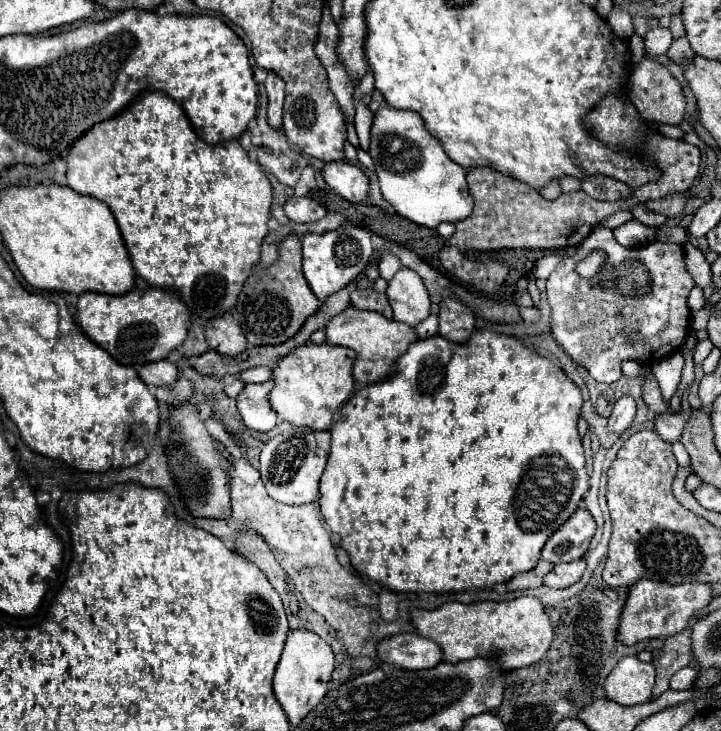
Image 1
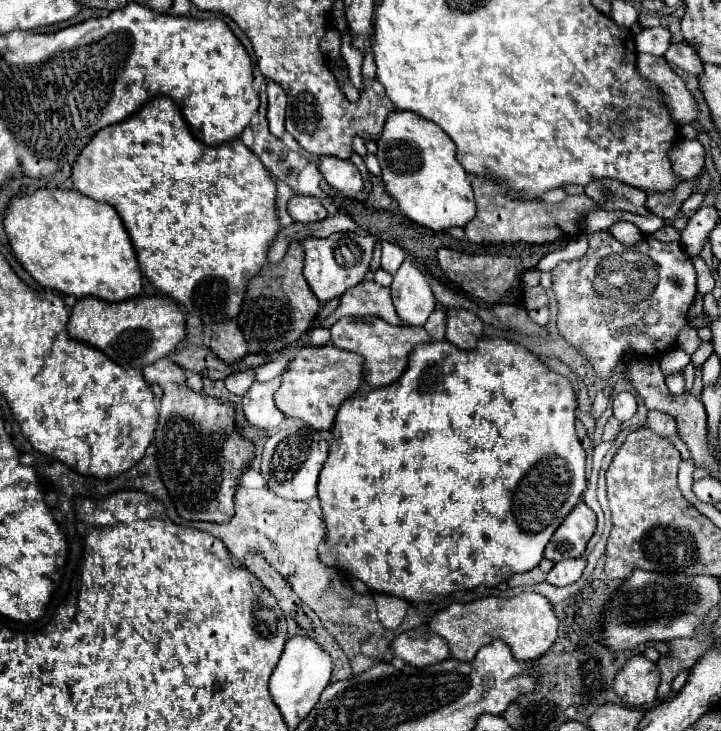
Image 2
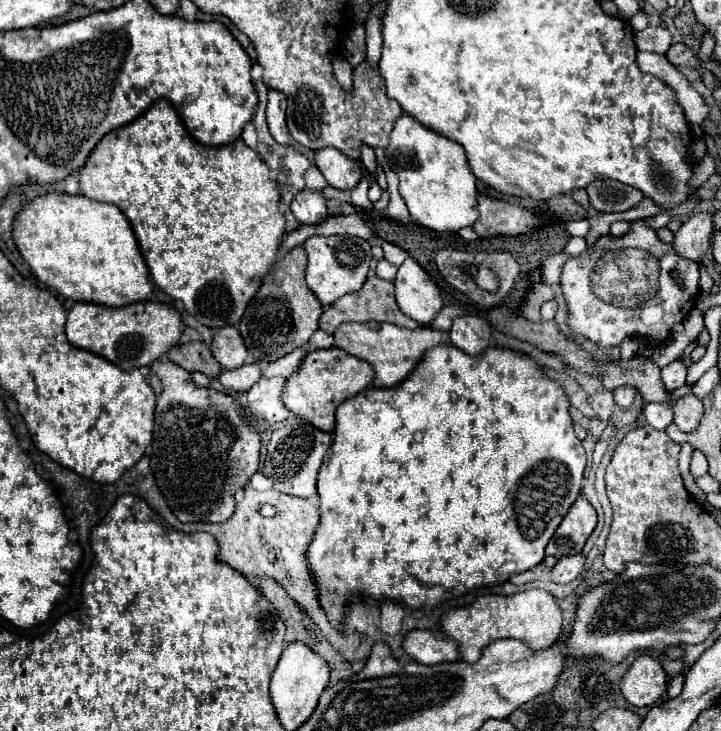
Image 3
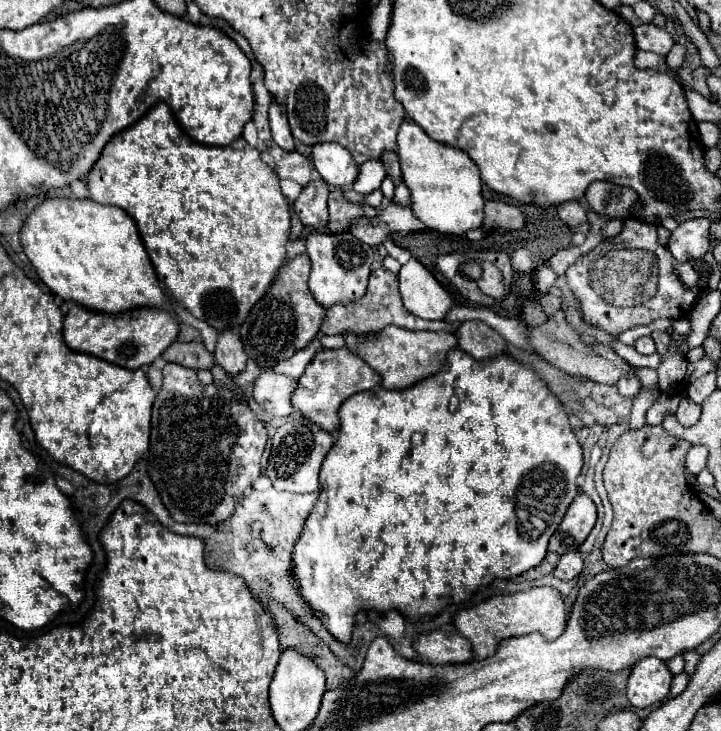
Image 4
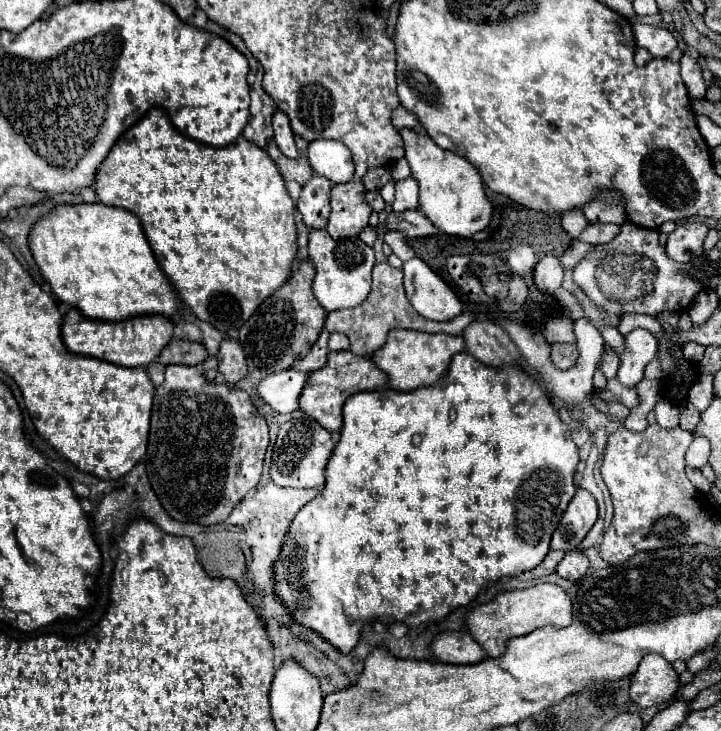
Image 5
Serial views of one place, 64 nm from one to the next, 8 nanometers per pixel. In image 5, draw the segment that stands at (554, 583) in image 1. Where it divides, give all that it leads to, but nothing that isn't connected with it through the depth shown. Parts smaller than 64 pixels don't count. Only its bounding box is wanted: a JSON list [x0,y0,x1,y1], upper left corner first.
[556,550,590,580]

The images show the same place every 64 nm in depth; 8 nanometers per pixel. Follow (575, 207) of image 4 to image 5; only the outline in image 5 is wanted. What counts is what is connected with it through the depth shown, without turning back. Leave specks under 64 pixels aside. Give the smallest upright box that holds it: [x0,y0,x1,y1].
[562,210,588,240]

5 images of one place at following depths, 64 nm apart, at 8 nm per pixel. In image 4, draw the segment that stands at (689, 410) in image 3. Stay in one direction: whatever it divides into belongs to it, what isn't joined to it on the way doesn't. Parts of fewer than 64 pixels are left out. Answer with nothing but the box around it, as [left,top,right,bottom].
[676,397,702,428]

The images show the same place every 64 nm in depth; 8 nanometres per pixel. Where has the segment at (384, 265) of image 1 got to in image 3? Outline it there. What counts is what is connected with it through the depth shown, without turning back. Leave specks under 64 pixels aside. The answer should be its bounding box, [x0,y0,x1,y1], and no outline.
[382,242,408,266]

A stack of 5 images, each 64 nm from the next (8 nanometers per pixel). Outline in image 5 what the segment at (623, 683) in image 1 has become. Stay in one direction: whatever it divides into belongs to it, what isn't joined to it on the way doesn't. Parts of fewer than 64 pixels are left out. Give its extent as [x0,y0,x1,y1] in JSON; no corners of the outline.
[630,654,680,708]

